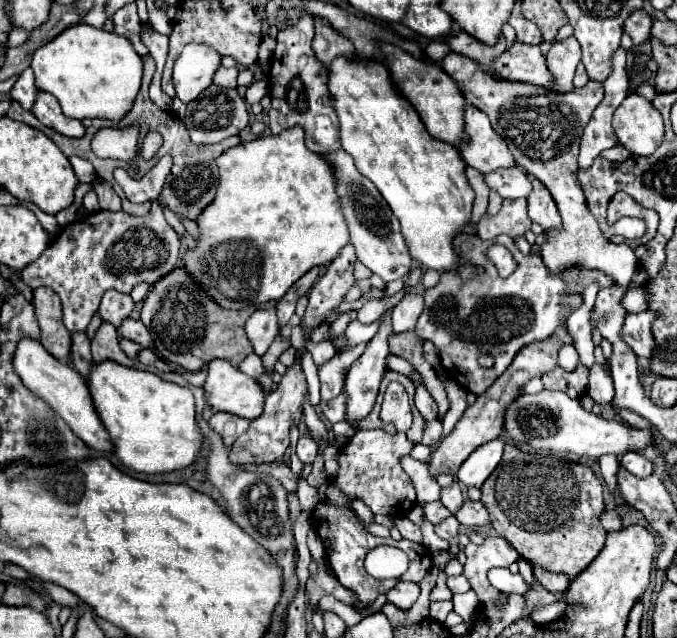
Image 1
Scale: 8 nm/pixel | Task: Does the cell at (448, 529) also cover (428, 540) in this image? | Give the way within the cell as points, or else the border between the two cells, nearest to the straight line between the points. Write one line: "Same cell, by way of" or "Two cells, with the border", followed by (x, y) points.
Two cells, with the border (435, 525), (434, 530), (436, 534), (440, 538), (451, 542)

